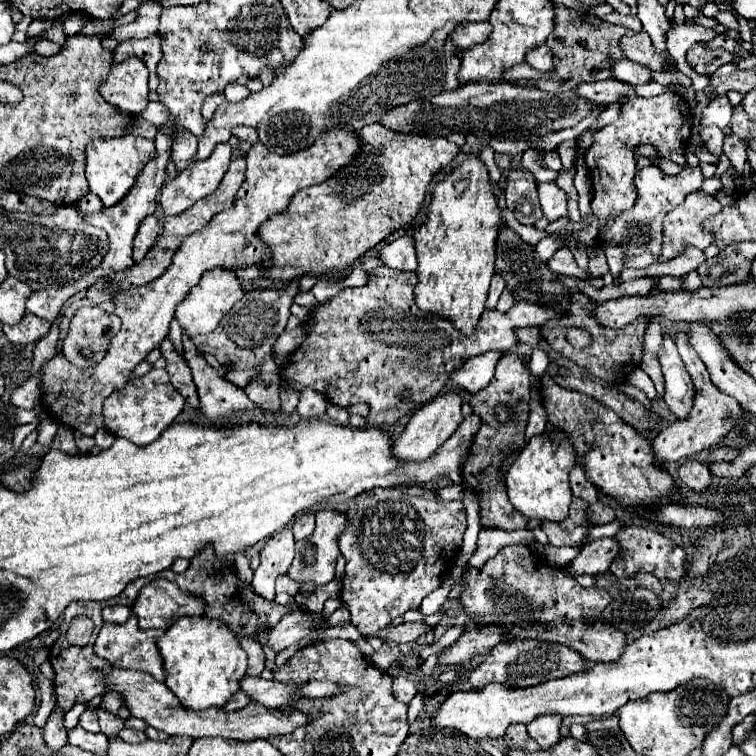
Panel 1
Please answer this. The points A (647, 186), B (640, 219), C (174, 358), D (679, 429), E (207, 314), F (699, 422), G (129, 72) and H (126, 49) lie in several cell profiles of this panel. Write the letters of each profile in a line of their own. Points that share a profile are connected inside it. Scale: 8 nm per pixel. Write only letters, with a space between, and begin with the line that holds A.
A B
C
D F
E
G
H

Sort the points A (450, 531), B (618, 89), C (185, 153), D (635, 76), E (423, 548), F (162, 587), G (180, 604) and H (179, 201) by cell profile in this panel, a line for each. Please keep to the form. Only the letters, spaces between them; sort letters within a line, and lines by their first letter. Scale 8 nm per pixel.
A E
B
C
D
F G
H

